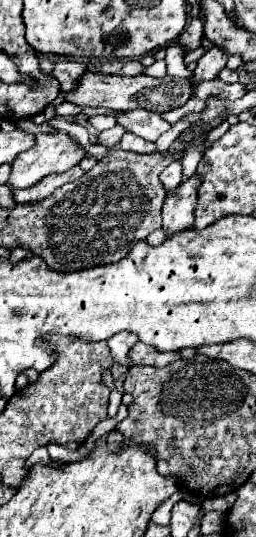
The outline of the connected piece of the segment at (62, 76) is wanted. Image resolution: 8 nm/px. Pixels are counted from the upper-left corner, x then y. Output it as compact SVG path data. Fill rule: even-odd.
M63 59L63 61L57 61L55 67L53 67L53 77L61 83L61 92L59 96L50 105L59 105L63 103L63 93L66 93L75 87L73 83L85 73L85 63L79 63L79 61L73 61L73 59Z

